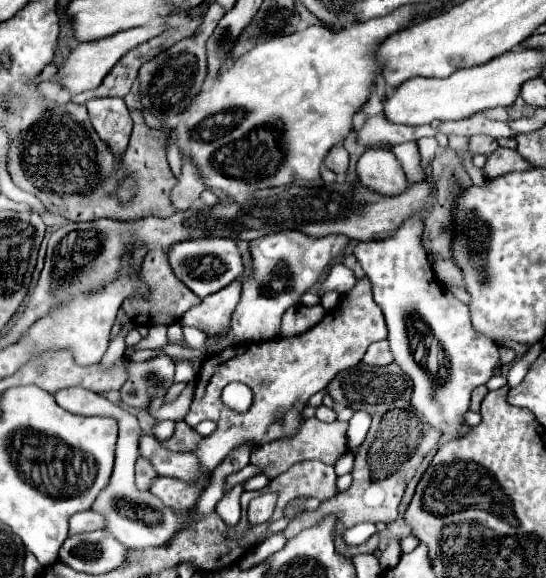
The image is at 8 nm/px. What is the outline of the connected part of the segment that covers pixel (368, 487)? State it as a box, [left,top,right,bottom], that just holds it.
[283,362,441,558]

